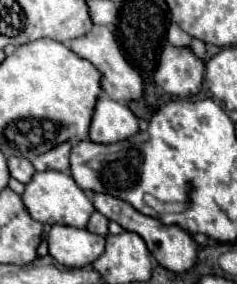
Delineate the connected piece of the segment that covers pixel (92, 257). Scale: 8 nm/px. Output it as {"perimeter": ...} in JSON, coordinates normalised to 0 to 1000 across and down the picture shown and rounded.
{"perimeter":[[[224,789],[207,817],[207,894],[266,937],[342,944],[401,923],[443,880],[443,831],[359,803]]]}

